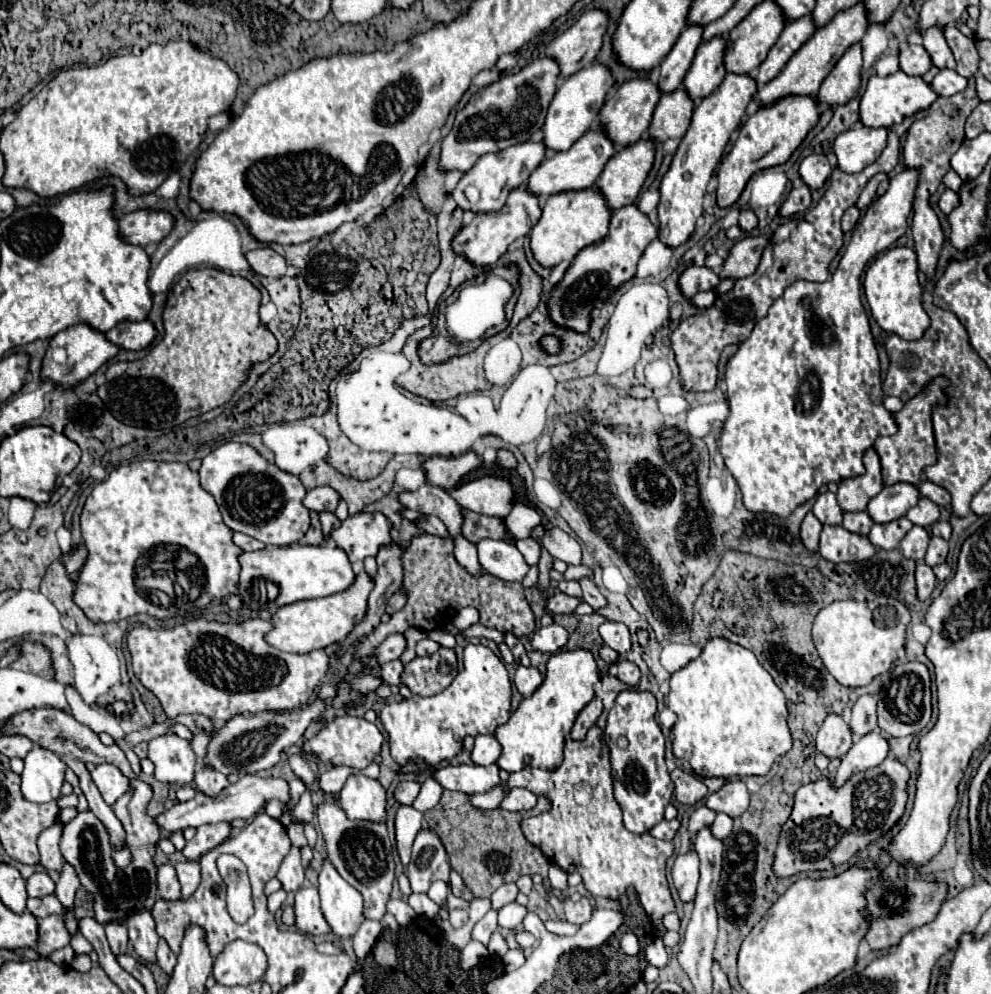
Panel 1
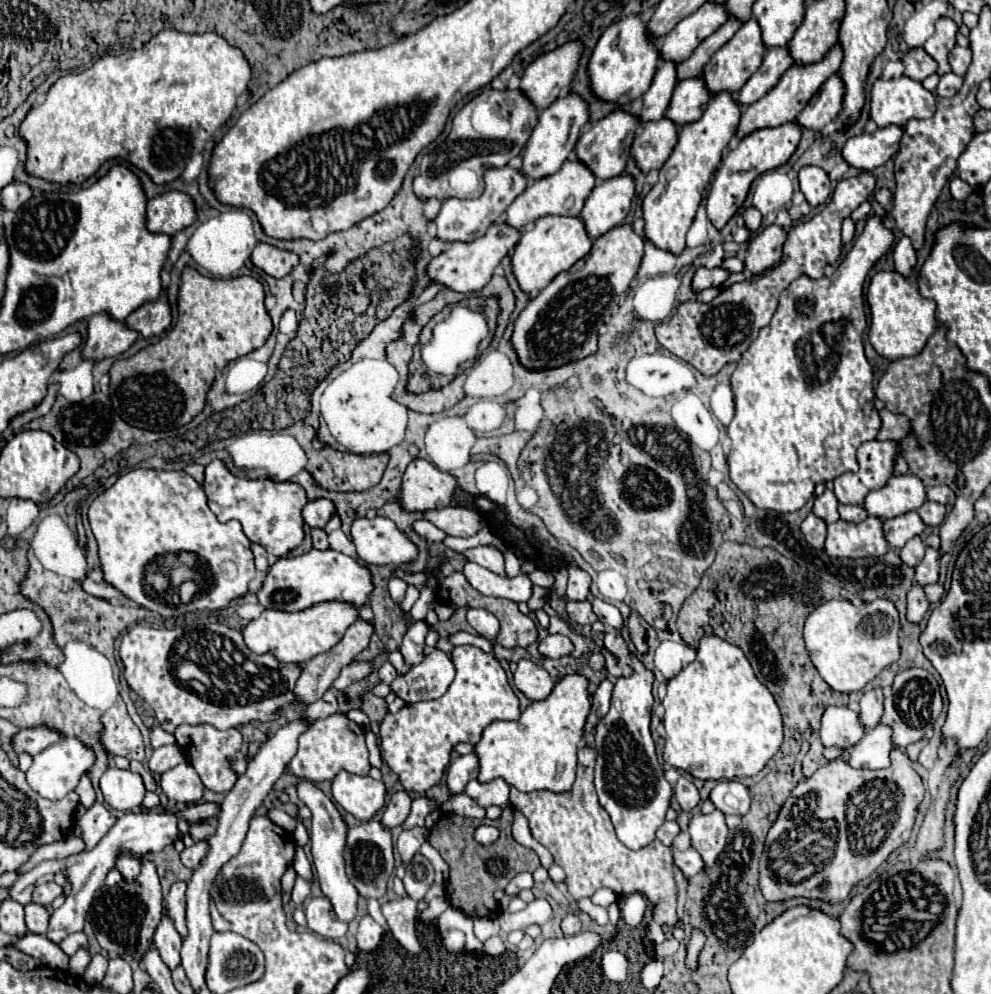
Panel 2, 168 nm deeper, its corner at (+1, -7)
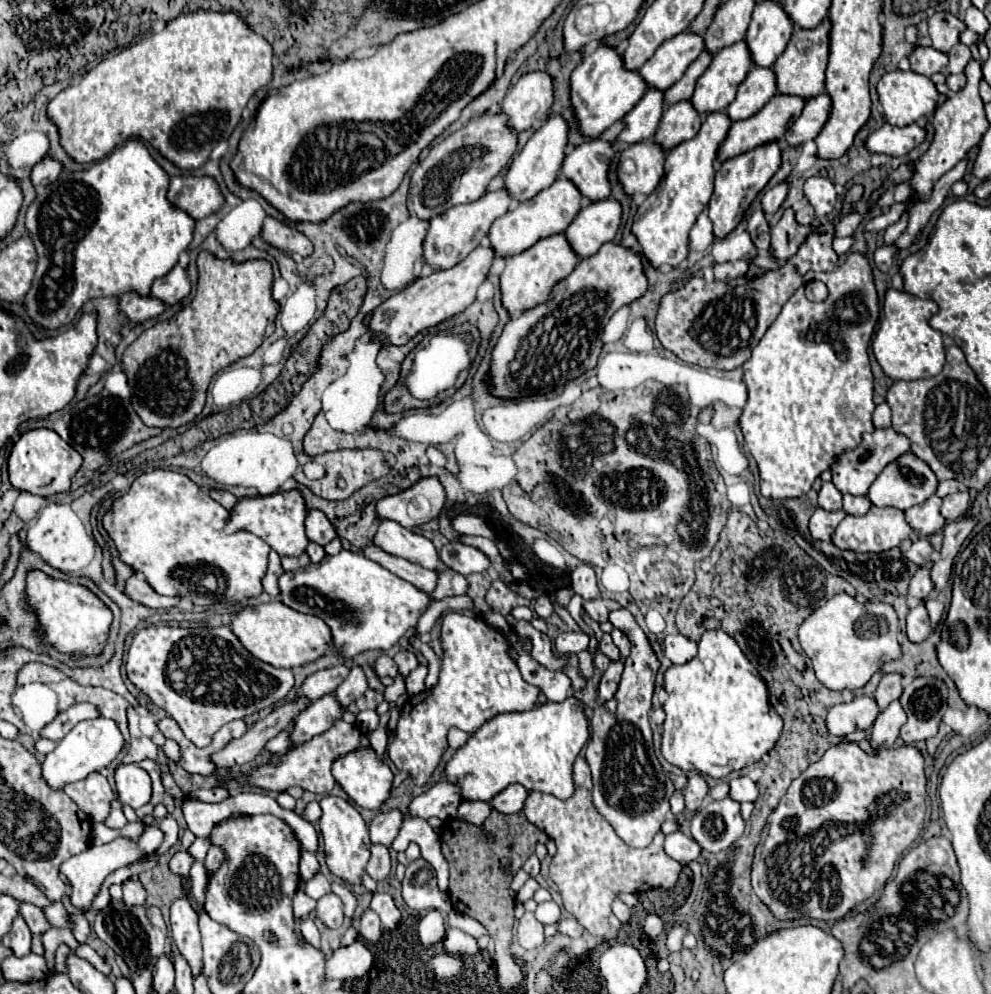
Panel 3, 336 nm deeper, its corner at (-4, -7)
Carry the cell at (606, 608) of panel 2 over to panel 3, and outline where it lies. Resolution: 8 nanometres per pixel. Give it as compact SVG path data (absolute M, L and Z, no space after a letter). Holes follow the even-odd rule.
M627 609L613 611L609 621L629 637L631 655L625 659L625 671L615 697L603 705L595 705L595 713L589 723L591 739L587 743L585 761L593 777L595 809L611 823L615 833L629 847L647 847L665 821L669 813L669 797L675 791L671 779L655 757L647 715L651 709L659 659L647 635Z

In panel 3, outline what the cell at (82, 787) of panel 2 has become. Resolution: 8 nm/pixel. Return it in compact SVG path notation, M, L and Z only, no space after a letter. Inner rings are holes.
M91 773L81 781L67 783L65 793L79 805L83 813L89 815L91 821L101 823L107 819L113 801L113 789L101 773Z

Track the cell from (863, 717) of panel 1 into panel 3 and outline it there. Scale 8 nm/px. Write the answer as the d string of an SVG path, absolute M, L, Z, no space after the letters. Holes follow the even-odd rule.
M887 673L883 675L881 683L877 685L877 691L875 691L875 701L879 705L879 709L883 711L891 701L899 699L901 693L903 693L903 675L899 673Z

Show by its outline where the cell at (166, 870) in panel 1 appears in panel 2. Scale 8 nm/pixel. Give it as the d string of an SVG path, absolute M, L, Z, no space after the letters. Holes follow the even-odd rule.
M164 907L160 925L156 927L156 933L154 933L154 947L160 951L162 961L170 969L180 963L180 945L182 945L182 937L178 935L178 931L174 931L174 923Z

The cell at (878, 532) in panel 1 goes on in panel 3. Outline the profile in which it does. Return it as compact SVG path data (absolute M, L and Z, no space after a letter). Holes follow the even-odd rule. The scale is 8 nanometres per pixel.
M931 495L925 503L907 509L905 517L915 531L919 531L923 535L933 535L933 533L941 531L945 525L945 519L939 509L941 509L941 499L937 495Z

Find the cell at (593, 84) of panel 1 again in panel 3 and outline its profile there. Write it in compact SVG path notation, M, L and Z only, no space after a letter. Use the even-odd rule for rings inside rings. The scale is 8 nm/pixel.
M553 115L541 125L541 129L533 133L527 145L513 155L503 181L503 187L507 189L511 199L527 201L527 199L533 199L539 191L553 185L553 181L559 175L559 167L565 159L565 145L567 145L567 123L559 115Z

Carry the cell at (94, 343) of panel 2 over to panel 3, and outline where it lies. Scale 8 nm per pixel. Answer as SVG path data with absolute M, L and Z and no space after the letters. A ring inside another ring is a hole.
M135 291L123 293L119 307L127 315L127 319L135 323L143 323L145 319L157 317L167 309L167 305L161 299L155 299L153 295L139 295Z

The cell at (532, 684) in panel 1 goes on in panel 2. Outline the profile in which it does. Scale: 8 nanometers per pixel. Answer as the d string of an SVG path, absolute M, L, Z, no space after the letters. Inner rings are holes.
M520 659L518 661L518 669L514 673L514 685L532 701L540 701L546 699L554 687L554 681L550 679L550 675L546 673L544 667L540 667L538 663Z

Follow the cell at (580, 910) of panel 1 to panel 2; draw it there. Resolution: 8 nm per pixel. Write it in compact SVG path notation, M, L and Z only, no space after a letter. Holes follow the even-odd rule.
M568 913L564 919L562 919L562 931L566 935L576 935L580 933L580 917L576 913Z

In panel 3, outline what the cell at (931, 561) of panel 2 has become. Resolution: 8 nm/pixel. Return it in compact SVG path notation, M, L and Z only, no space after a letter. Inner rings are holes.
M919 567L917 573L911 577L909 595L915 597L915 599L925 599L931 591L933 591L933 583L931 583L931 577L929 577L929 569Z

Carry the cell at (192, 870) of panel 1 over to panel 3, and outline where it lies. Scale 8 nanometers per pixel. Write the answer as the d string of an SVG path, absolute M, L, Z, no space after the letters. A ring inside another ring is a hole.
M185 897L171 905L171 937L183 959L187 959L193 977L199 975L203 967L201 933L197 927L197 913L191 909Z

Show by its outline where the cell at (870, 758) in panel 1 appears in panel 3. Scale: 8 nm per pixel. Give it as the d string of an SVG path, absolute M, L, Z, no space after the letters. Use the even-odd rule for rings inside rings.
M893 701L887 709L883 709L871 729L871 747L877 751L879 747L891 747L899 735L901 725L907 721L907 715L899 701Z

